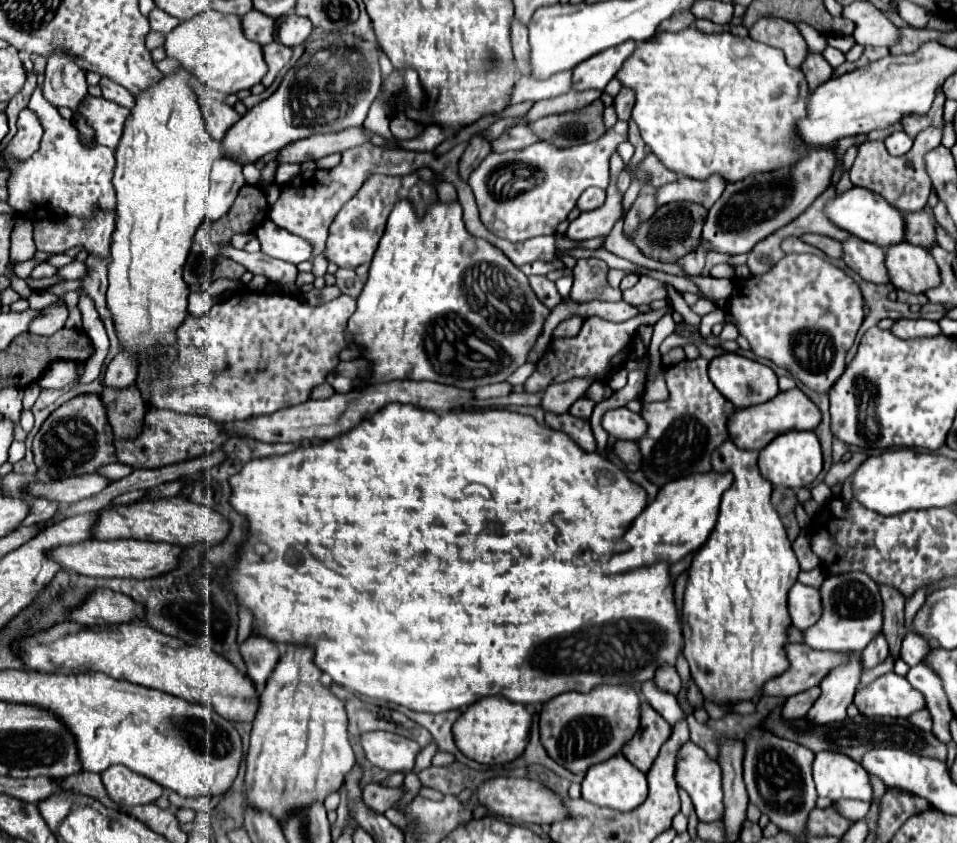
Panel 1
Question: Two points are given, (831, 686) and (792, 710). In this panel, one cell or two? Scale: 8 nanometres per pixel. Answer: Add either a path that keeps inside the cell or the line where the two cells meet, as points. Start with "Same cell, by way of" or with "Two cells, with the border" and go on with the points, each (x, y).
Two cells, with the border (806, 716), (807, 712), (809, 712), (810, 710), (810, 707), (817, 701), (817, 698), (820, 696), (819, 687)

